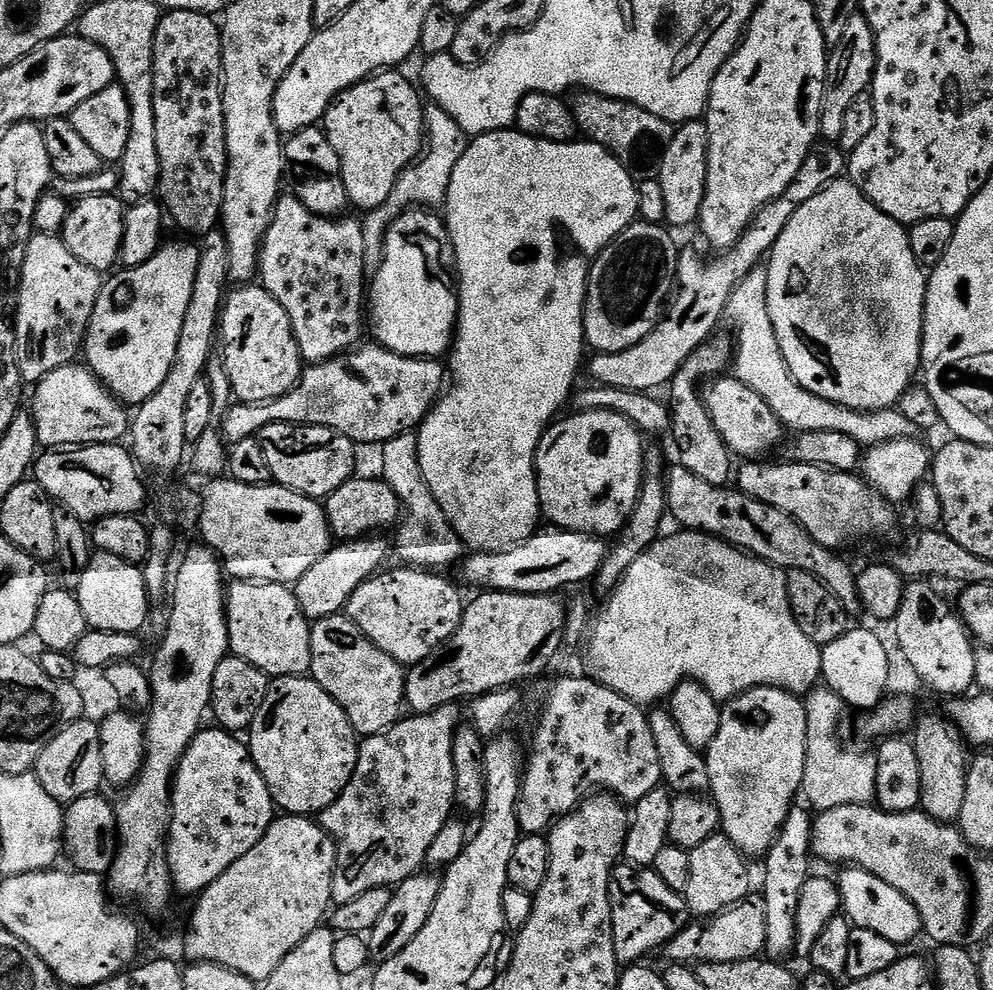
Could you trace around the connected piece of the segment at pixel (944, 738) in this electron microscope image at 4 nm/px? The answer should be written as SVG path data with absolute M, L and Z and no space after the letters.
M921 715L914 725L914 743L918 754L918 770L922 773L922 794L919 811L942 824L959 821L962 814L962 802L966 799L966 778L970 756L964 753L966 741L959 728L947 715Z

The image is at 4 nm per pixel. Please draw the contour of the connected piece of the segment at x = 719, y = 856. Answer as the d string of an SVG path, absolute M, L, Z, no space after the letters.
M717 834L706 838L702 846L690 851L690 883L682 894L693 917L717 916L727 908L733 908L753 891L752 876L748 873L749 861L744 853L730 842L730 838Z

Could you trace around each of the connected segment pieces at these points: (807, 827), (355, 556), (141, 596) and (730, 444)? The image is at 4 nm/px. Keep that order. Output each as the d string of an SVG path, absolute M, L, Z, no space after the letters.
M794 806L782 822L778 838L770 846L768 855L763 857L764 864L764 913L766 914L766 942L764 952L771 959L780 962L784 956L792 956L796 946L796 911L802 894L802 886L810 878L808 860L812 854L813 813L807 807Z
M374 536L334 546L296 581L292 588L293 592L298 598L304 616L310 622L339 615L347 607L354 590L371 579L383 567L381 564L387 550L389 553L390 546L389 543L387 546L382 539L384 538Z
M96 552L93 555L82 574L79 586L74 589L74 595L82 606L82 614L86 614L89 629L136 634L148 620L150 597L143 571L122 558L114 558L114 554Z
M716 378L703 389L702 395L708 416L714 422L725 446L736 458L764 458L767 452L778 447L786 436L786 429L780 419L766 406L766 402L750 386L735 378Z

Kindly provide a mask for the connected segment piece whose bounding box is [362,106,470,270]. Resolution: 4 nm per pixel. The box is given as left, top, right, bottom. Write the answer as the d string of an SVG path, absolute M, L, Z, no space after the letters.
M429 107L424 114L424 131L426 133L426 147L419 160L411 164L394 182L394 190L390 190L390 198L382 206L367 213L362 220L362 242L364 243L364 262L369 269L376 269L380 259L384 256L384 239L396 217L409 210L436 210L448 198L450 178L454 174L454 166L462 154L468 149L470 137L440 108Z

